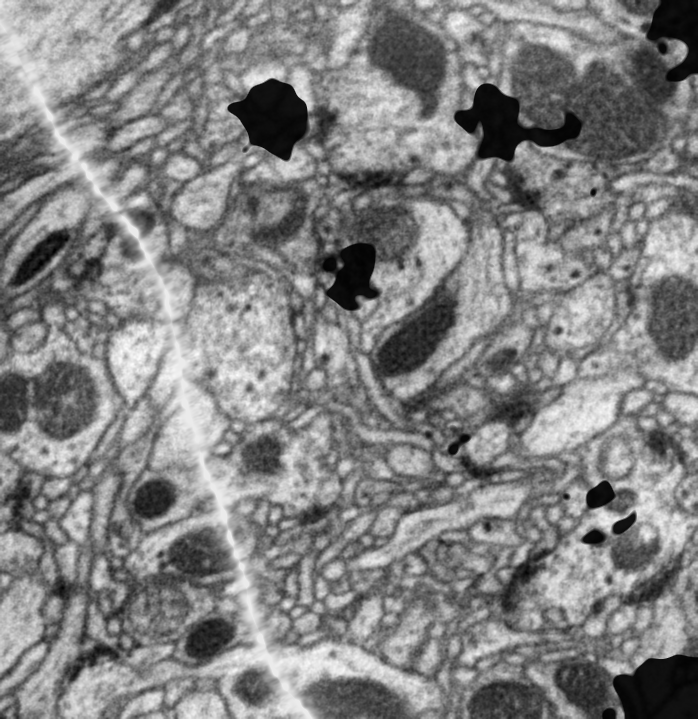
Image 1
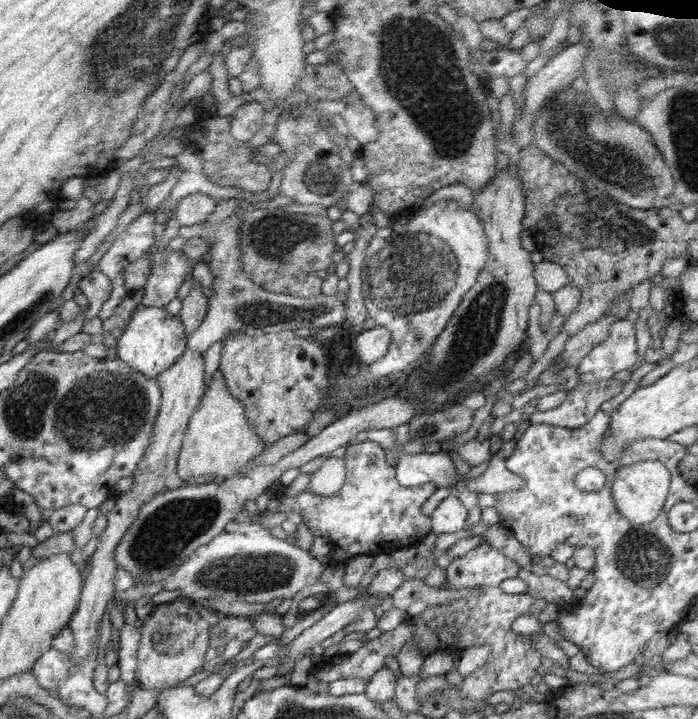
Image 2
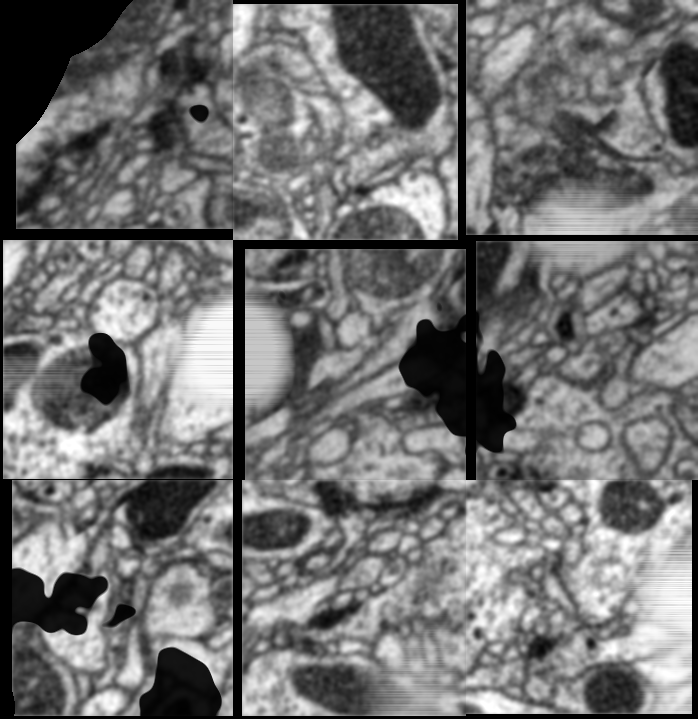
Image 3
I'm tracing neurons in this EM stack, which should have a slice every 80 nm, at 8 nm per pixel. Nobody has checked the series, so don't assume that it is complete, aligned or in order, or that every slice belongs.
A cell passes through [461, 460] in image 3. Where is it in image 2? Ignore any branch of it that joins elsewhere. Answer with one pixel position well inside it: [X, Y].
[438, 470]

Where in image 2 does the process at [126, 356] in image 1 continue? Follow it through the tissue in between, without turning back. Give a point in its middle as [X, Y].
[154, 340]

